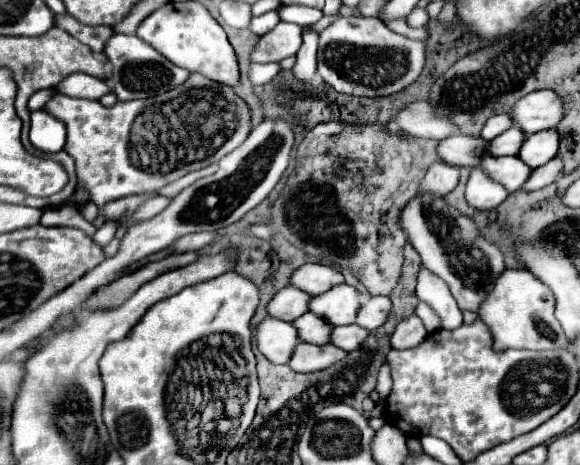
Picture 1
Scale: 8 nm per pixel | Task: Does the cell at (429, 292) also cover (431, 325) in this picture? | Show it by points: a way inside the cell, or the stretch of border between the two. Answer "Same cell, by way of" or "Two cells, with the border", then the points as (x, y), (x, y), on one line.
Two cells, with the border (419, 301), (425, 302), (427, 305), (430, 305), (436, 311), (436, 314), (438, 314), (441, 320), (441, 328)

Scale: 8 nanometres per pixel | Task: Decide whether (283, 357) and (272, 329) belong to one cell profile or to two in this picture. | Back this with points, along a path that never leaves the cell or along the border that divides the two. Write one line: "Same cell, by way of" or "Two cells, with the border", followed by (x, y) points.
Same cell, by way of (280, 343)

